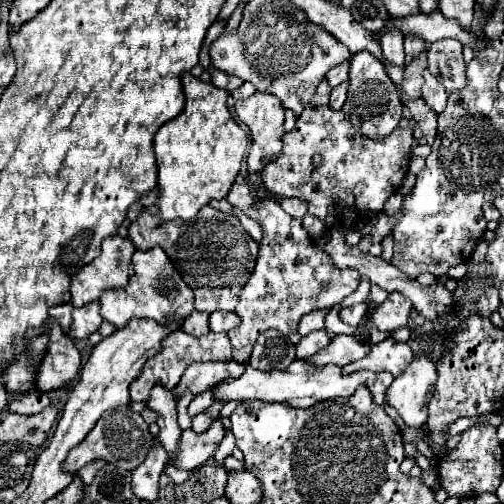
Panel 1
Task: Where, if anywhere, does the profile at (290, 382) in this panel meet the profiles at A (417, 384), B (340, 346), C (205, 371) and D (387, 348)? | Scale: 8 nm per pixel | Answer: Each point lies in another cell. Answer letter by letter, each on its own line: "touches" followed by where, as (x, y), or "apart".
A: touches (386, 390)
B: touches (323, 364)
C: touches (231, 377)
D: touches (368, 370)

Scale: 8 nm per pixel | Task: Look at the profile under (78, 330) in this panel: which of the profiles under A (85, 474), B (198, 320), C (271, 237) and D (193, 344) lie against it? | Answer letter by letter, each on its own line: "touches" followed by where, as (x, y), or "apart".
A: apart
B: apart
C: apart
D: apart

